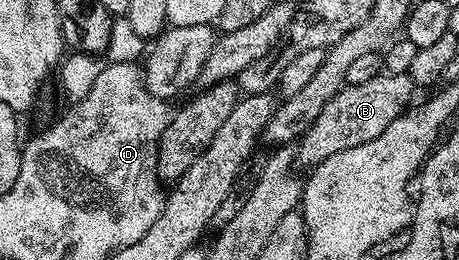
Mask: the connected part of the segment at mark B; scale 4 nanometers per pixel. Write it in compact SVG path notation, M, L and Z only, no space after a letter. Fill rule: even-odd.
M382 74L371 78L371 82L346 84L323 106L319 118L311 122L311 126L302 134L295 148L295 160L298 165L316 166L331 158L331 154L339 154L339 150L347 150L351 146L359 146L363 142L371 142L371 138L379 138L391 122L410 107L415 85L407 74Z

